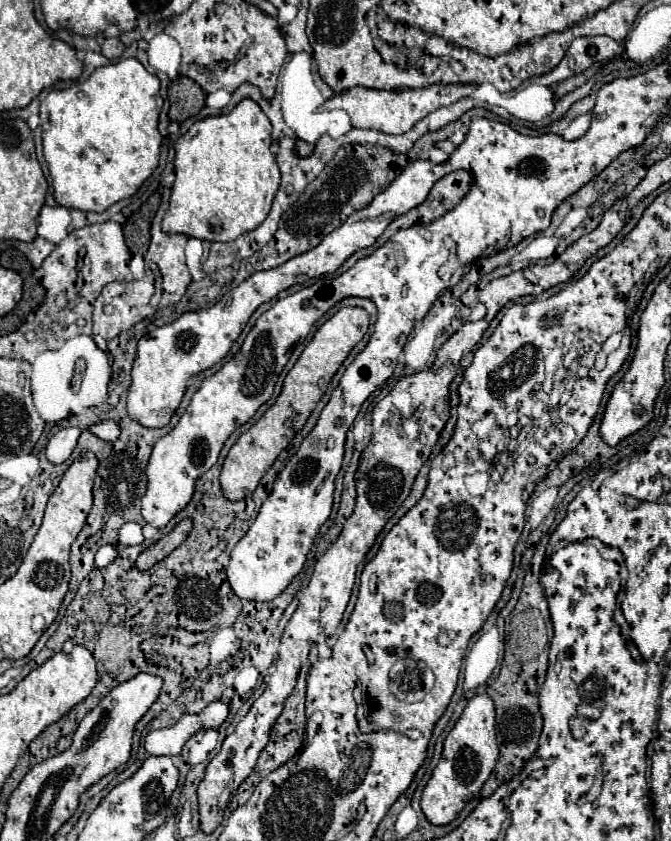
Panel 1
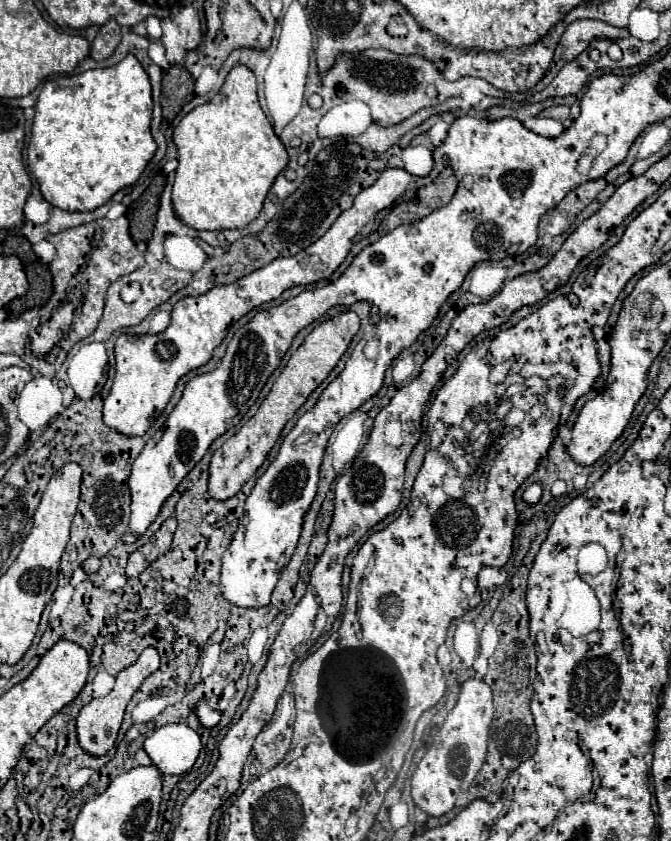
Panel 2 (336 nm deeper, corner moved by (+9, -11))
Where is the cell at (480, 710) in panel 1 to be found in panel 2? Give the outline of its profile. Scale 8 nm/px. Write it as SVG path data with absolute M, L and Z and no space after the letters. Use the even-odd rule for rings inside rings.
M479 678L465 680L455 708L449 712L443 726L433 736L427 754L421 758L415 774L411 776L411 796L415 804L429 816L441 816L449 812L455 806L457 794L465 792L471 780L477 776L487 754L491 720L493 720L491 688Z

